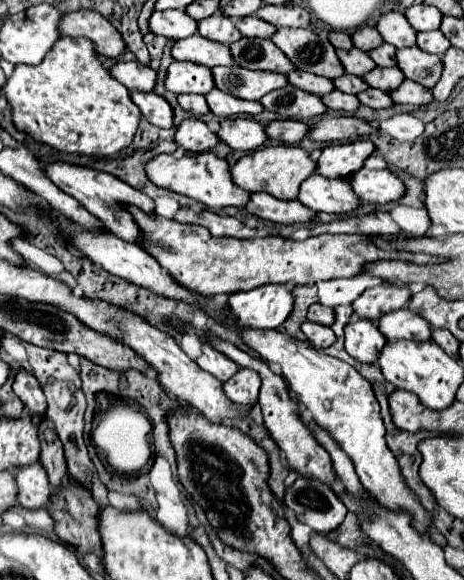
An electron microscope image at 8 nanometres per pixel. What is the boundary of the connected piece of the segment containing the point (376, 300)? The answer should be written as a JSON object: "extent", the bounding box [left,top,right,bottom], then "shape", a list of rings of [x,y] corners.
{"extent":[352,282,412,324],"shape":[[[384,282],[376,288],[364,290],[364,294],[360,298],[356,298],[352,308],[358,318],[372,320],[374,324],[378,324],[378,320],[384,314],[404,308],[408,304],[410,296],[412,296],[412,292],[408,290],[408,286],[394,286],[394,284]]]}

